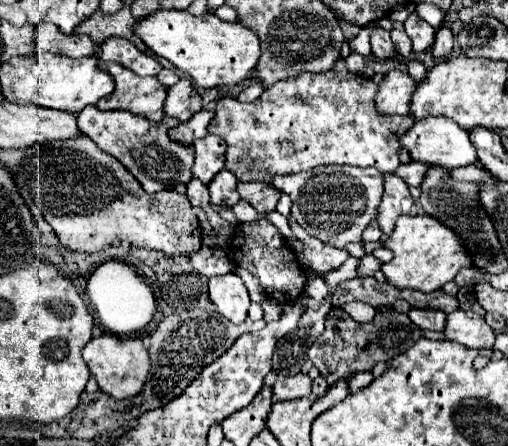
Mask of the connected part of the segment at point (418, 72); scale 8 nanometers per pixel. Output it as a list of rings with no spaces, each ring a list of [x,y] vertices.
[[[396,54],[396,56],[392,56],[392,60],[398,60],[398,62],[402,62],[402,64],[406,64],[408,66],[408,74],[416,80],[416,82],[422,82],[424,78],[426,78],[426,68],[424,68],[424,64],[420,64],[418,60],[410,60],[410,58],[402,58],[400,54]]]

